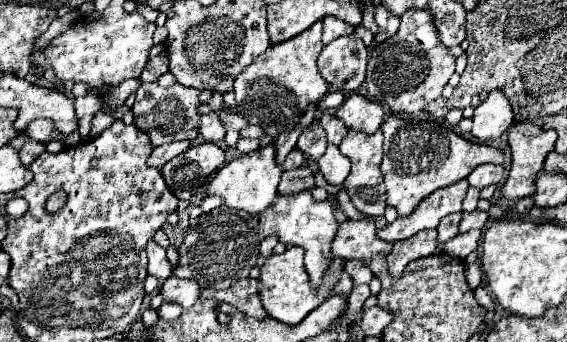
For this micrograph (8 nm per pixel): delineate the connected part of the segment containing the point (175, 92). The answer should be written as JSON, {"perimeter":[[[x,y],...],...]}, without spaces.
{"perimeter":[[[167,72],[157,82],[141,84],[141,88],[137,90],[137,100],[131,110],[135,112],[135,126],[149,134],[153,146],[159,146],[173,140],[195,140],[199,126],[197,104],[199,104],[199,90],[179,84]]]}

